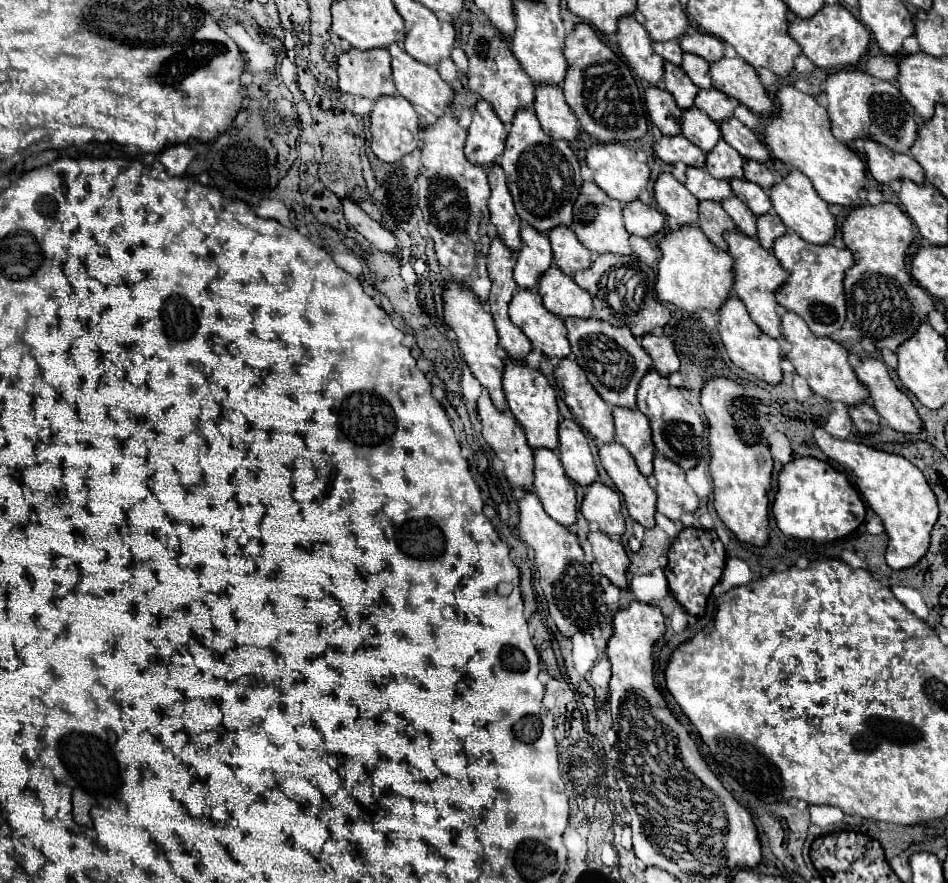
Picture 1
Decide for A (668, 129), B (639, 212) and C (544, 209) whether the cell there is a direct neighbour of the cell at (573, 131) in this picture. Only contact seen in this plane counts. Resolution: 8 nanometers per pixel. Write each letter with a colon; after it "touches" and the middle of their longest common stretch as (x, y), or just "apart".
A: apart
B: apart
C: touches (544, 131)

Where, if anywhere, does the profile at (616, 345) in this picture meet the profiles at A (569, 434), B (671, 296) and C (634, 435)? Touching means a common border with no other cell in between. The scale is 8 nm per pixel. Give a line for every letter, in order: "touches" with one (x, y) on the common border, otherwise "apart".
A: apart
B: apart
C: touches (624, 407)

